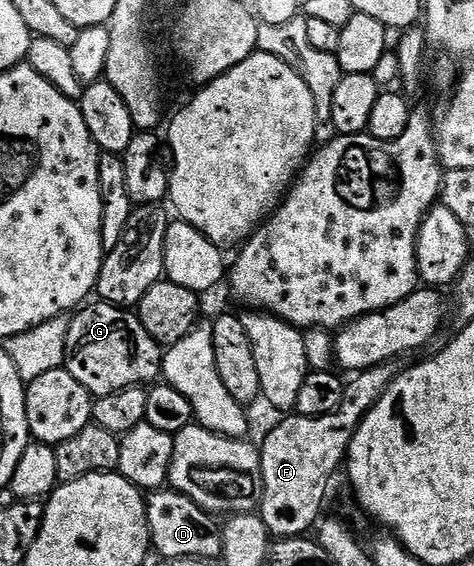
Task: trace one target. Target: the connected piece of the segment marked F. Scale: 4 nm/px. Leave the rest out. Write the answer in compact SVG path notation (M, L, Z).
M397 362L382 363L367 371L357 372L354 380L346 383L344 401L327 415L287 414L260 443L262 456L262 497L260 514L271 536L278 539L297 539L317 524L323 514L330 478L343 466L350 450L352 437L358 432L362 419L386 392L388 385L399 374Z

